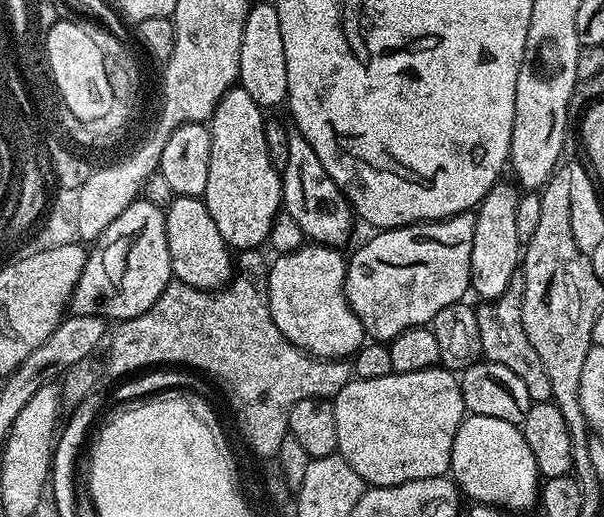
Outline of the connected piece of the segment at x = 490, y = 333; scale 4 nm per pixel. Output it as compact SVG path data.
M516 275L506 291L496 301L478 306L477 327L481 327L483 357L493 363L501 363L501 367L509 367L509 371L513 371L513 375L517 375L517 379L521 379L525 383L532 402L549 401L552 400L549 378L545 375L541 361L538 359L536 351L533 351L533 346L529 343L529 338L522 327L522 297L523 278Z

